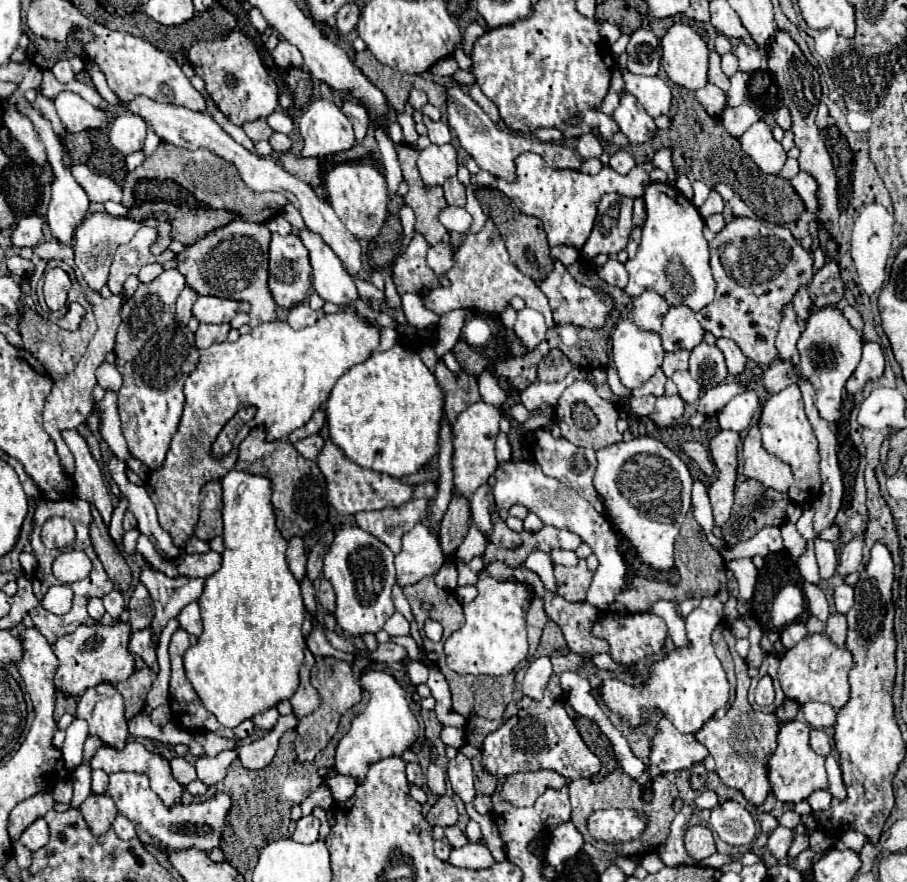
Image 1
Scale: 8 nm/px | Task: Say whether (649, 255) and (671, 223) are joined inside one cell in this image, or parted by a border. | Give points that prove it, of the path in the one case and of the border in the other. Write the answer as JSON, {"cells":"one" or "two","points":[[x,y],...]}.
{"cells":"one","points":[[662,239]]}

